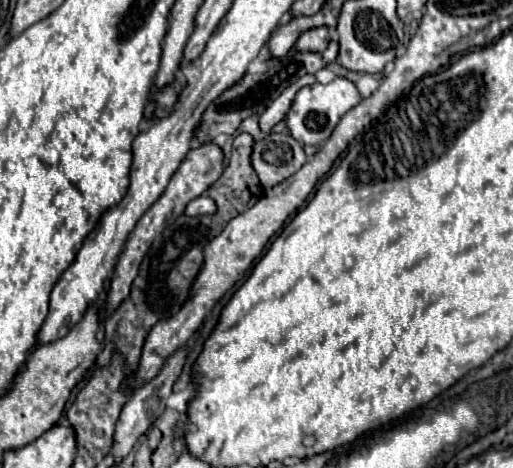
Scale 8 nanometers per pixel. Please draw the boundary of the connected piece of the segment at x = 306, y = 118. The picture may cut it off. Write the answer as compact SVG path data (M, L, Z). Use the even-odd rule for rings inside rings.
M336 78L330 84L316 82L312 86L304 86L294 96L294 102L292 102L292 106L286 114L286 126L298 142L308 144L308 146L320 146L324 140L330 138L330 134L336 128L338 120L350 108L354 108L360 100L362 100L362 96L360 96L358 88L348 78Z

